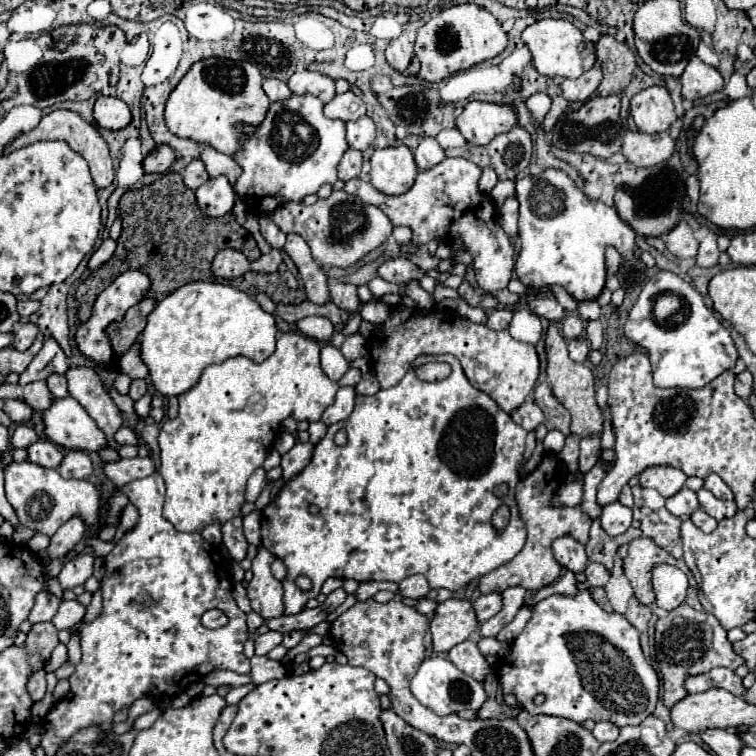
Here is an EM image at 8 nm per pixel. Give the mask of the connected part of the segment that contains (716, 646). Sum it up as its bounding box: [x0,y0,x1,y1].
[655,604,743,708]

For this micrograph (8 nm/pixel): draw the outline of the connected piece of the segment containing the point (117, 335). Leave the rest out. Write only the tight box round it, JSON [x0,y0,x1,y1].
[109,298,157,356]

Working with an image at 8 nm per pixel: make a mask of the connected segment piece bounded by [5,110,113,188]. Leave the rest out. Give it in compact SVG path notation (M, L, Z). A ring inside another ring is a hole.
M55 110L55 112L49 112L41 118L41 122L25 132L25 134L19 134L11 144L5 146L5 154L17 150L17 148L23 148L23 146L29 146L33 142L39 142L39 140L65 140L77 154L81 154L89 168L91 168L91 176L93 176L93 182L97 188L107 188L111 182L113 182L113 160L109 156L109 148L107 148L107 142L103 140L103 136L97 132L95 126L91 126L89 122L85 122L77 112L71 112L71 110Z

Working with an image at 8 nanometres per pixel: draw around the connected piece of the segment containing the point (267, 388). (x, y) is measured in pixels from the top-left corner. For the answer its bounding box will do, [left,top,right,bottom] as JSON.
[159,332,337,532]

